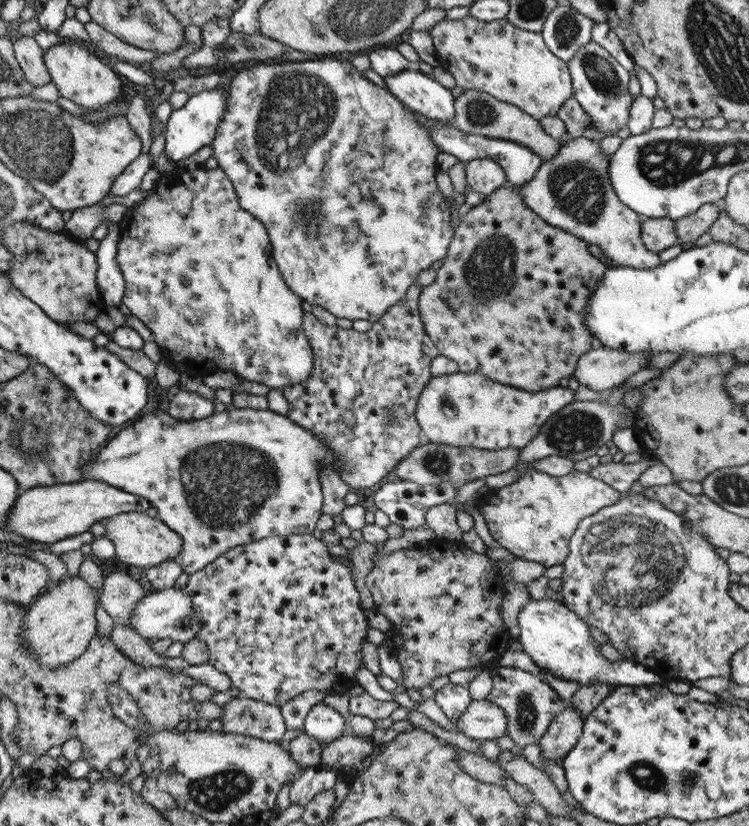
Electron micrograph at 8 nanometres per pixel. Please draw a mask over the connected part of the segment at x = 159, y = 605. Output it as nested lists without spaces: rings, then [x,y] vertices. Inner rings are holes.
[[[172,587],[164,590],[146,592],[145,598],[137,602],[131,614],[131,624],[128,629],[136,631],[152,642],[155,639],[170,638],[173,642],[188,642],[201,629],[201,622],[195,615],[190,593],[184,588]]]

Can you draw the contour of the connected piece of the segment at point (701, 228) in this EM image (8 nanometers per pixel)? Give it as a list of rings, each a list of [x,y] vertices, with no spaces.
[[[703,204],[696,212],[674,220],[675,231],[680,243],[692,242],[702,233],[709,232],[710,227],[722,212],[722,205]]]

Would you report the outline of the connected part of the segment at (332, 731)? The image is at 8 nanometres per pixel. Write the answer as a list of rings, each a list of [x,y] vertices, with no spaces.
[[[324,703],[315,704],[308,711],[302,730],[319,742],[324,740],[326,743],[348,733],[346,720],[338,711]]]

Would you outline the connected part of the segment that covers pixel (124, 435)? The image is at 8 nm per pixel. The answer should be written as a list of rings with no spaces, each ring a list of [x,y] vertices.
[[[154,408],[150,412],[145,412],[136,423],[124,430],[117,429],[110,440],[97,452],[92,461],[84,463],[83,480],[99,480],[110,484],[110,486],[122,489],[141,498],[145,498],[158,511],[157,519],[164,522],[173,532],[180,535],[183,540],[182,552],[178,556],[178,561],[183,566],[183,572],[192,574],[204,568],[207,564],[215,560],[225,552],[236,546],[248,544],[255,540],[270,538],[271,536],[306,535],[312,534],[316,530],[316,524],[320,518],[323,507],[323,492],[319,479],[319,470],[322,467],[330,467],[341,476],[341,470],[336,465],[336,459],[332,456],[332,451],[320,441],[312,431],[306,431],[304,427],[282,416],[276,412],[267,410],[257,410],[252,408],[226,409],[224,412],[213,413],[212,416],[204,420],[192,420],[192,422],[180,422],[172,420],[169,414]]]

